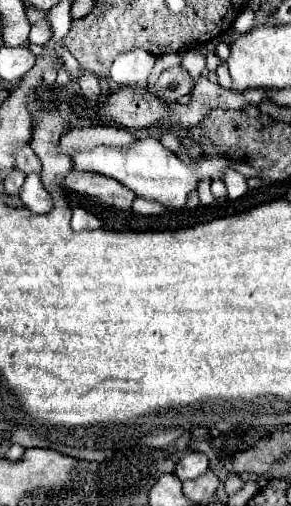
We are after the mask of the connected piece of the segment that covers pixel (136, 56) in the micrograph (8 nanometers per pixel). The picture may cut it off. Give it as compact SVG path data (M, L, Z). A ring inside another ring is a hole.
M131 50L115 58L111 80L119 86L147 86L155 58L145 50Z

